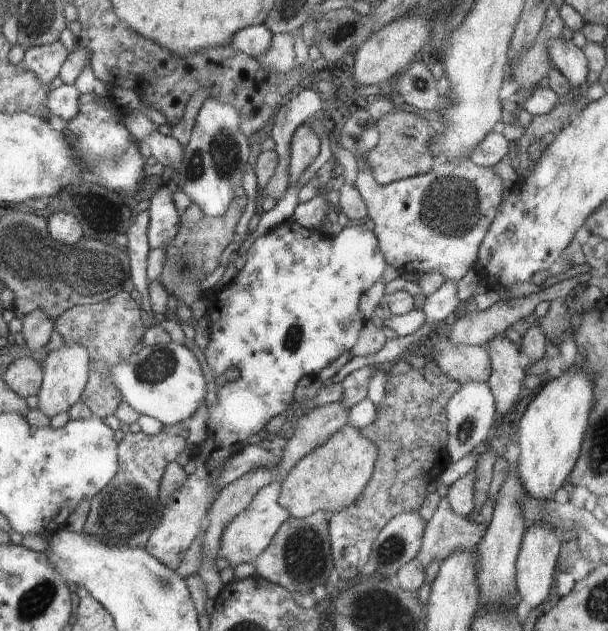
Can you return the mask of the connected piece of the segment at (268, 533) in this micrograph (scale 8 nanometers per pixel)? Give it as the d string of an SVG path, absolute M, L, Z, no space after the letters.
M274 480L258 491L257 497L250 503L249 509L242 511L234 521L227 525L222 537L218 551L219 557L225 557L229 561L231 568L235 568L239 563L254 563L259 554L272 543L281 524L289 519L290 512L278 502L281 497L282 482Z

